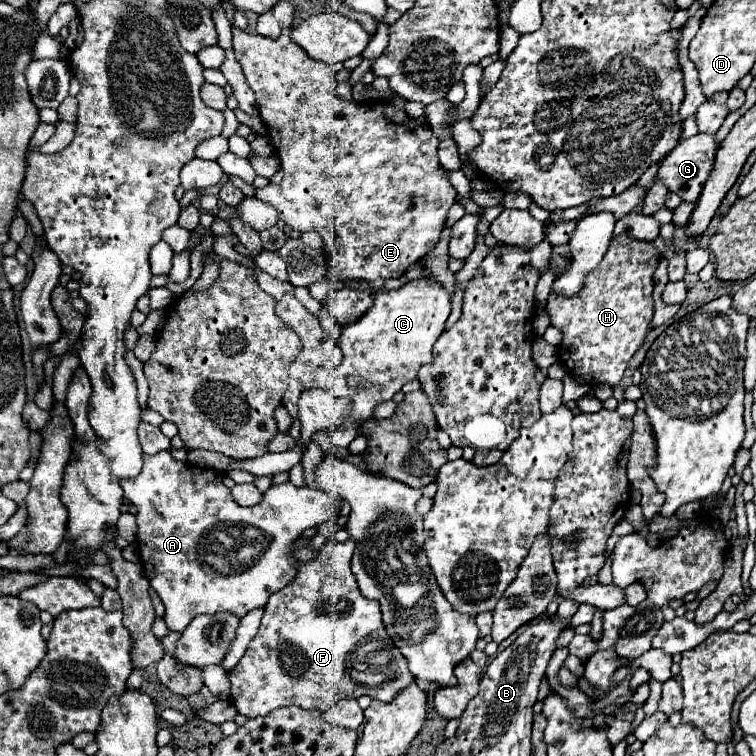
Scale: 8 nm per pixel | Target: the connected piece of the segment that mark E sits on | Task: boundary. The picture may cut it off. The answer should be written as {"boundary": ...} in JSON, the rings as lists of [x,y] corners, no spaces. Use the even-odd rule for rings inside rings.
{"boundary":[[[292,27],[284,29],[278,39],[272,39],[234,29],[236,61],[244,71],[248,87],[256,95],[260,117],[268,127],[270,143],[284,171],[280,185],[266,185],[256,191],[256,197],[272,205],[278,217],[294,231],[320,233],[330,265],[338,267],[342,281],[364,281],[380,291],[386,279],[402,277],[412,263],[434,249],[446,213],[456,201],[458,193],[438,161],[440,139],[426,121],[410,119],[392,103],[358,105],[338,99],[334,69],[310,59],[304,49],[290,39],[290,31]]]}

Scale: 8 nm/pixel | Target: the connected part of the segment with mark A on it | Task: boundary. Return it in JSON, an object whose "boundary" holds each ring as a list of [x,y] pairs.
{"boundary":[[[170,451],[144,455],[144,467],[138,477],[124,479],[124,497],[136,505],[138,549],[142,567],[150,585],[162,599],[166,613],[164,621],[170,631],[184,631],[196,615],[214,615],[218,611],[244,617],[252,609],[264,607],[268,597],[288,585],[298,573],[294,543],[310,527],[326,523],[338,507],[336,501],[322,491],[310,487],[296,487],[290,481],[272,485],[262,501],[254,507],[240,507],[234,503],[230,489],[222,483],[222,473],[206,467],[190,467],[186,461],[176,461]]]}

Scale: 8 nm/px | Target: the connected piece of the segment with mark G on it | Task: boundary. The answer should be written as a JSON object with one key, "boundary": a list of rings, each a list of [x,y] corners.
{"boundary":[[[698,133],[690,139],[682,139],[678,143],[678,147],[660,163],[658,167],[658,179],[664,179],[666,187],[680,195],[682,201],[688,201],[688,203],[696,203],[700,193],[702,193],[702,187],[704,183],[708,181],[712,169],[714,169],[714,159],[716,159],[716,151],[718,151],[718,143],[714,139],[714,135],[704,135],[704,133]]]}

